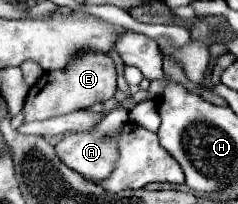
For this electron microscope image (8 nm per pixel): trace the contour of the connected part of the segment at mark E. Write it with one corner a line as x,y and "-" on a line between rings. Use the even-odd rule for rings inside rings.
86,52
78,56
70,68
44,74
32,88
24,104
24,120
46,120
52,116
70,114
74,110
90,108
96,102
106,102
116,94
116,70
108,54

